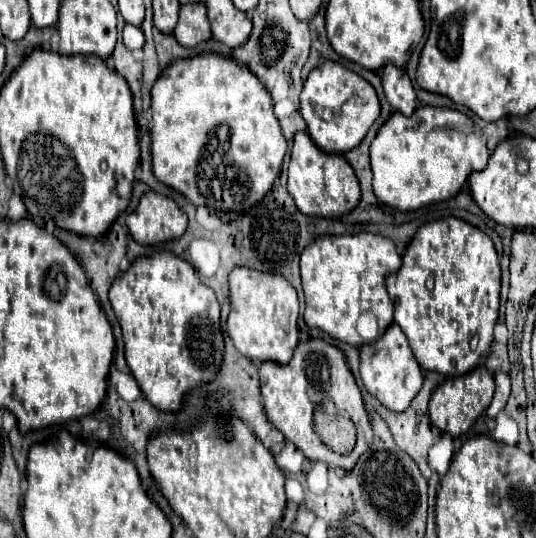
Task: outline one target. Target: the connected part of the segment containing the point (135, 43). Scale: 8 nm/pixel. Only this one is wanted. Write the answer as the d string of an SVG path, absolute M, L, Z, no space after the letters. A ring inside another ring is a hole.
M126 24L124 26L124 44L128 50L140 50L144 46L144 34L140 28Z

